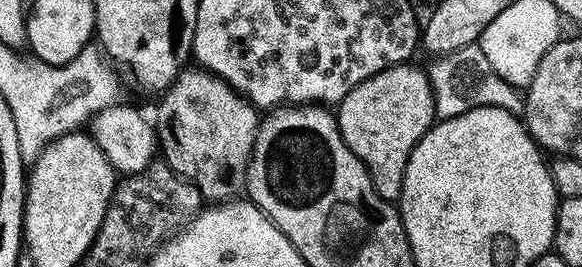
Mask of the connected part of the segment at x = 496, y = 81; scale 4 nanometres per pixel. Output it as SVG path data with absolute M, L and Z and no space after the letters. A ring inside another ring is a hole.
M471 43L456 50L452 54L437 56L427 66L428 77L431 81L432 91L435 93L435 109L440 119L461 116L470 109L484 107L498 107L506 109L521 119L525 115L527 100L523 94L494 70L486 53L482 52L479 43Z

